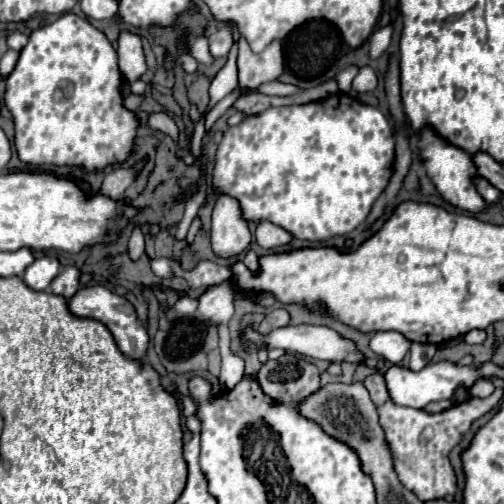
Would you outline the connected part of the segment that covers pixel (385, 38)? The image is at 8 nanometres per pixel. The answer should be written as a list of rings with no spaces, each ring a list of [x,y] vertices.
[[[392,23],[386,27],[380,27],[372,33],[372,37],[370,37],[370,57],[372,59],[380,57],[386,51],[386,47],[390,45],[390,37],[392,37]]]

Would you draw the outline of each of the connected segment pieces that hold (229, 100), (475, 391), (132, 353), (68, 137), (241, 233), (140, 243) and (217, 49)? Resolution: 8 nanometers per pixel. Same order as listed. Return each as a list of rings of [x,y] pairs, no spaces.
[[[238,89],[236,91],[232,91],[230,95],[226,95],[222,101],[218,101],[212,109],[210,109],[210,113],[206,115],[206,121],[204,121],[204,127],[206,127],[206,133],[210,133],[212,131],[212,127],[214,127],[214,123],[232,107],[232,103],[238,99]]]
[[[478,379],[470,389],[468,395],[470,397],[488,397],[494,391],[494,385],[488,379]]]
[[[94,285],[94,287],[80,287],[76,291],[76,295],[68,301],[68,309],[76,315],[76,317],[84,317],[84,319],[96,319],[102,325],[108,327],[108,331],[112,333],[116,345],[120,347],[120,351],[126,357],[144,357],[146,349],[148,349],[148,333],[144,327],[138,325],[136,321],[136,311],[132,307],[130,301],[126,301],[124,297],[108,291],[102,285]]]
[[[66,13],[58,21],[44,25],[28,37],[28,45],[20,51],[14,71],[6,79],[4,101],[14,117],[14,145],[18,159],[30,165],[72,165],[88,173],[106,169],[108,165],[126,163],[132,155],[138,135],[140,119],[134,111],[124,107],[122,71],[118,67],[118,53],[106,35],[96,29],[86,17]]]
[[[220,195],[216,199],[216,205],[214,205],[214,211],[212,211],[212,231],[210,231],[210,237],[212,237],[212,249],[222,255],[222,257],[236,257],[240,253],[244,253],[250,245],[250,229],[248,229],[248,221],[244,219],[242,215],[242,207],[240,203],[230,197],[230,195]]]
[[[134,225],[132,229],[132,235],[128,239],[128,255],[130,259],[140,259],[140,255],[144,253],[144,235],[142,235],[142,229],[140,225]]]
[[[228,25],[220,27],[216,33],[212,33],[208,37],[208,47],[210,47],[210,55],[212,57],[226,57],[230,47],[232,47],[234,39],[232,39],[232,31]]]

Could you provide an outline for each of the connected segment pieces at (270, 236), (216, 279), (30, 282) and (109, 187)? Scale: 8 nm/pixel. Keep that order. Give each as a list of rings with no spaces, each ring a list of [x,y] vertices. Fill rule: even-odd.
[[[260,221],[256,227],[256,241],[264,249],[274,249],[278,245],[288,243],[290,239],[292,239],[292,235],[286,229],[274,225],[272,221]]]
[[[200,261],[196,265],[196,269],[188,271],[184,277],[190,283],[190,287],[204,287],[206,289],[210,285],[228,281],[232,277],[232,273],[230,273],[228,265],[224,267],[224,265],[216,265],[212,261]]]
[[[44,255],[34,259],[34,263],[24,271],[24,281],[28,287],[36,289],[36,291],[44,291],[48,289],[50,281],[58,275],[60,271],[60,263],[54,255]]]
[[[116,167],[116,171],[112,171],[112,173],[108,173],[108,175],[104,177],[104,183],[102,183],[102,187],[100,187],[100,193],[106,195],[106,197],[110,197],[110,199],[114,199],[114,201],[122,199],[124,191],[126,191],[126,187],[132,183],[136,171],[138,171],[138,167],[136,167],[136,169]]]

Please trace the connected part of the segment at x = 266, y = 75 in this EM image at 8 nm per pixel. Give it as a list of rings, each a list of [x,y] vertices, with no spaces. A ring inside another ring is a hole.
[[[244,39],[238,41],[238,87],[258,89],[262,83],[280,79],[284,73],[282,45],[274,41],[264,53],[252,53]]]

